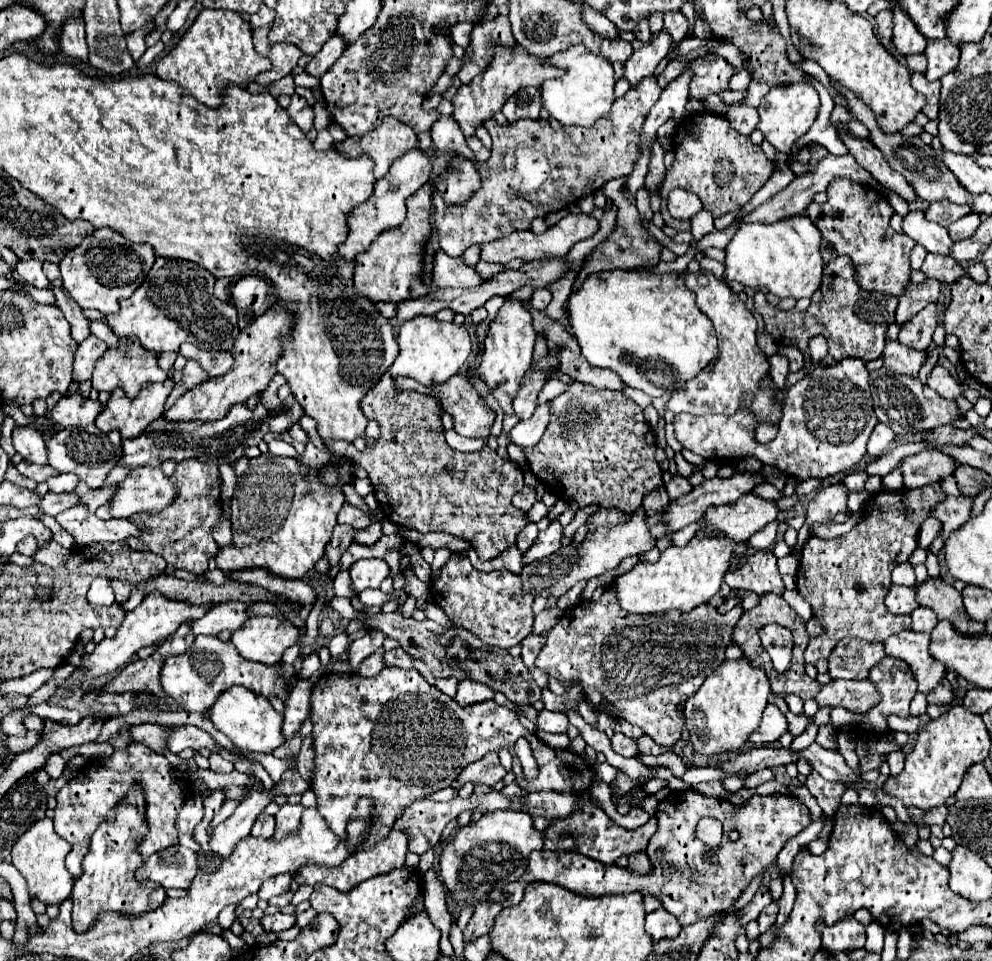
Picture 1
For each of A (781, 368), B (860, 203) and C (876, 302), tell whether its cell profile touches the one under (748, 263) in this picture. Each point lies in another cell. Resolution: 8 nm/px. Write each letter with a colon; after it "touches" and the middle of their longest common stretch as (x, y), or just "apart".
A: apart
B: touches (820, 236)
C: touches (821, 276)

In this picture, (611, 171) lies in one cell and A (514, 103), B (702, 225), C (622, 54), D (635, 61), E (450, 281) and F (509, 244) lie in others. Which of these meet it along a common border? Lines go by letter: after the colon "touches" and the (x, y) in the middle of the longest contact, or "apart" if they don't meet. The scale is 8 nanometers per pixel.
A: touches (524, 118)
B: apart
C: apart
D: touches (641, 80)
E: touches (449, 255)
F: touches (505, 236)

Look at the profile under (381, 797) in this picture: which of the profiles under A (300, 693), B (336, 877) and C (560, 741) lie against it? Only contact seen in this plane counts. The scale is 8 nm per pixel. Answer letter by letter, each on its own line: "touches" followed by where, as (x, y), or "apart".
A: touches (309, 701)
B: touches (376, 843)
C: touches (549, 745)

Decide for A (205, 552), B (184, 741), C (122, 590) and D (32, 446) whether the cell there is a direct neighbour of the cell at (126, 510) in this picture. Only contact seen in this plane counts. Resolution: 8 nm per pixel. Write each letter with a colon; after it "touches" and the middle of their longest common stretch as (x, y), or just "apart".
A: touches (160, 509)
B: apart
C: apart
D: apart

